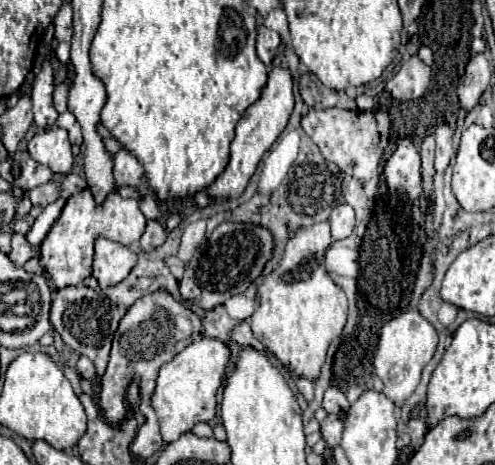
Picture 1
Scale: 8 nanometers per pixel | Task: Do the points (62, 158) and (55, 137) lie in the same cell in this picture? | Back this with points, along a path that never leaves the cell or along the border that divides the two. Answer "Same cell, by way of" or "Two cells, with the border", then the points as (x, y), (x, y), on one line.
Same cell, by way of (59, 161), (51, 148)

